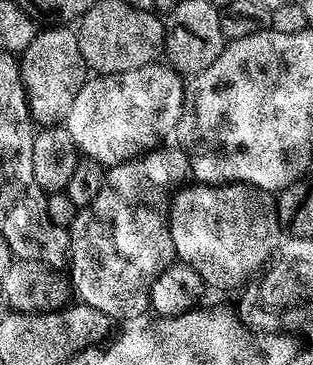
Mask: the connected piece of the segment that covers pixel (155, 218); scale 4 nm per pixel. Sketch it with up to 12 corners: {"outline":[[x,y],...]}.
{"outline":[[177,146],[106,168],[69,226],[73,295],[111,322],[151,311],[176,257]]}

